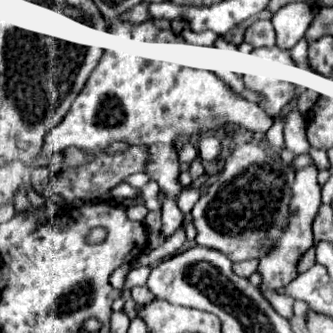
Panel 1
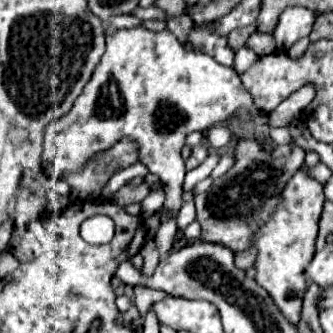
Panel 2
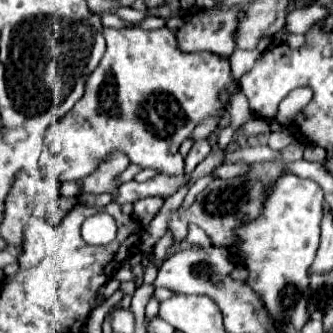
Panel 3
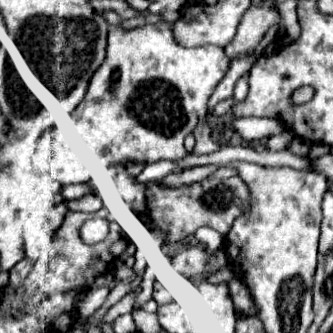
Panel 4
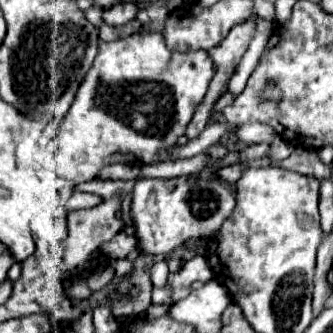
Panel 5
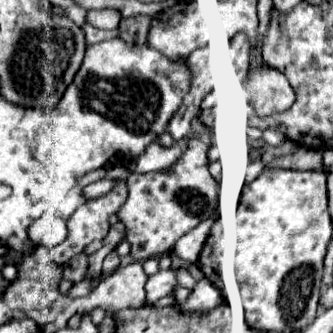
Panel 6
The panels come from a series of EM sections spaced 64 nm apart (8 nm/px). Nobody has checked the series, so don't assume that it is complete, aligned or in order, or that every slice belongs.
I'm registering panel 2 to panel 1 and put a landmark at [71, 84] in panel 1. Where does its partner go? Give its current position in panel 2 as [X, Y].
[74, 75]

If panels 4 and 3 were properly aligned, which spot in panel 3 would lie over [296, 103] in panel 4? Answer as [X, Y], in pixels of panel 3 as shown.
[290, 107]

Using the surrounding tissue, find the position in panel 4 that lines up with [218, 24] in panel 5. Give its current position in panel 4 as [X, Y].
[223, 21]

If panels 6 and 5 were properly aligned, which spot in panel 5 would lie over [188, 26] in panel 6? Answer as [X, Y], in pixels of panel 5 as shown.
[197, 25]

